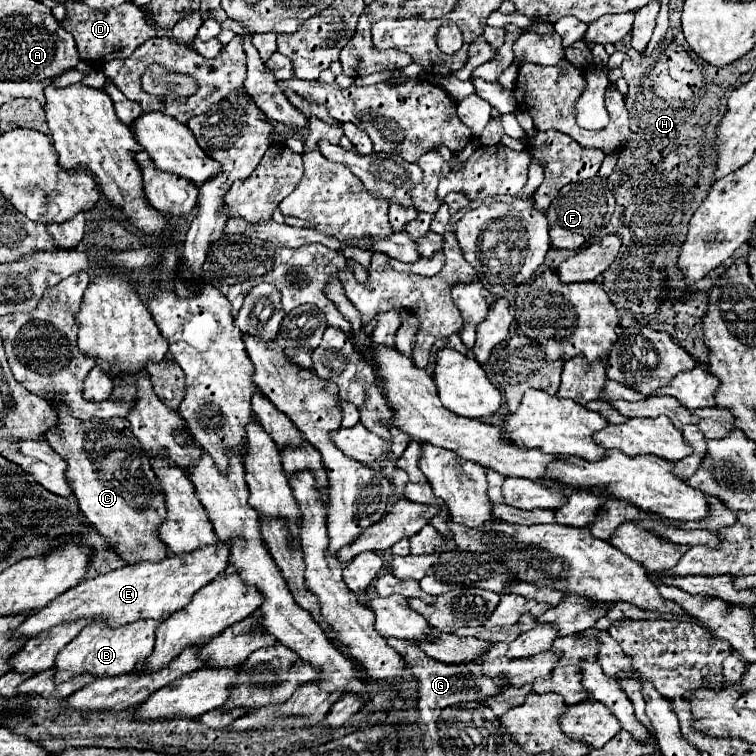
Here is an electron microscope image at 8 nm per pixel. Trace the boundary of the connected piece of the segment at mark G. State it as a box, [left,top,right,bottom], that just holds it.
[387,639,507,723]

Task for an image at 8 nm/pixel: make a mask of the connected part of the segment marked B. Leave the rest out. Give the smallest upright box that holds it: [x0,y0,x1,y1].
[55,619,161,683]

